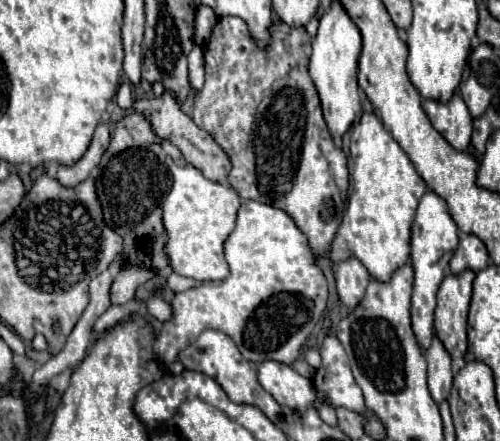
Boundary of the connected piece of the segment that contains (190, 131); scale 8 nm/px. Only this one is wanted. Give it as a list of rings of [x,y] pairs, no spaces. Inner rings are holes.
[[[164,93],[158,99],[156,97],[152,97],[152,99],[138,99],[138,101],[134,101],[134,109],[148,119],[152,131],[160,139],[166,139],[166,141],[174,143],[182,151],[184,159],[190,165],[194,165],[206,179],[210,179],[214,183],[224,183],[226,181],[226,177],[228,177],[228,173],[232,169],[232,163],[228,161],[224,149],[206,131],[202,131],[188,115],[184,115],[180,111],[180,107],[178,107],[176,99],[172,97],[172,93]]]

